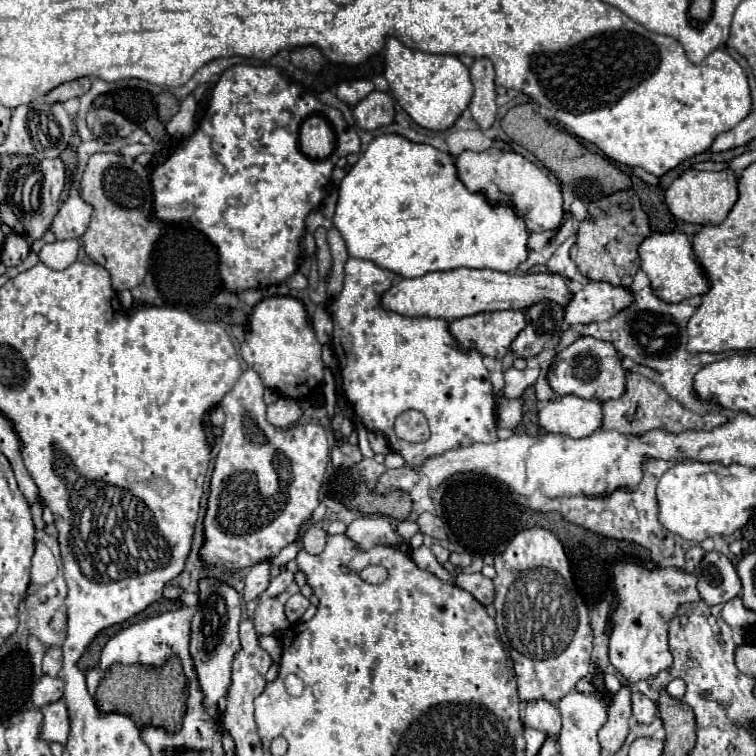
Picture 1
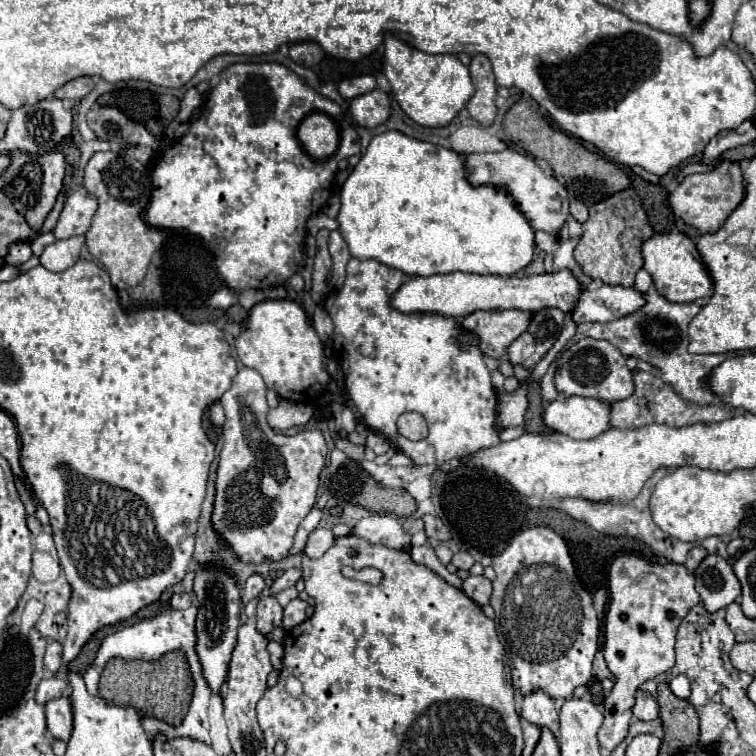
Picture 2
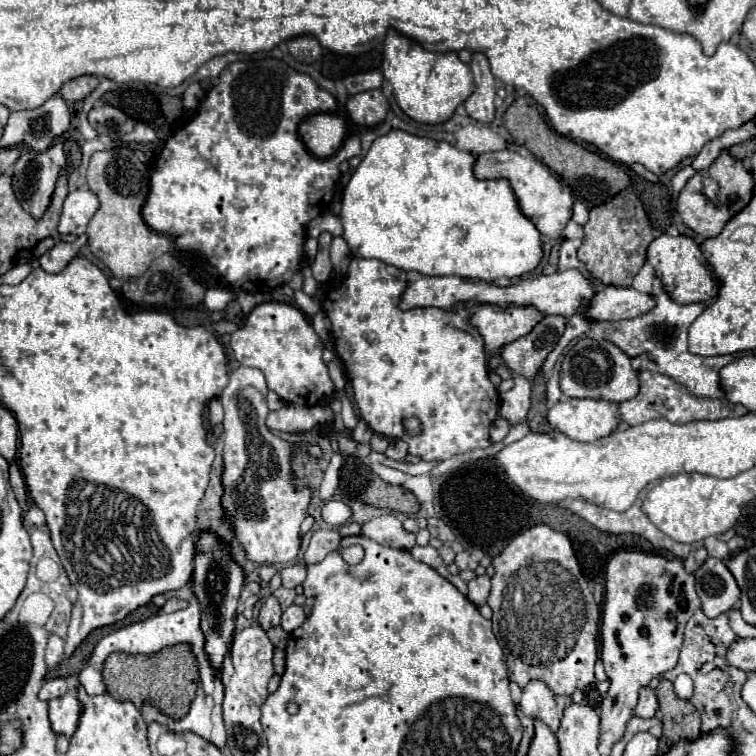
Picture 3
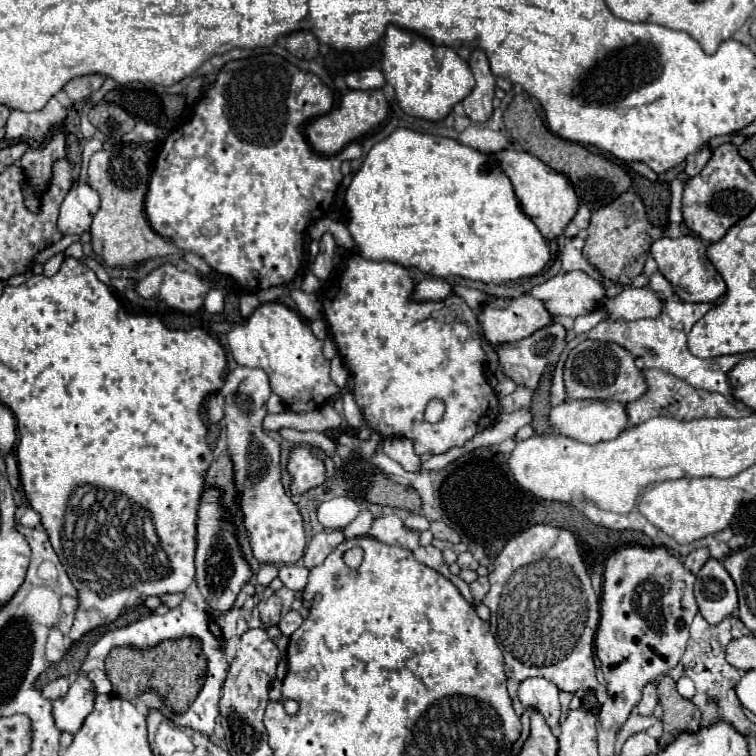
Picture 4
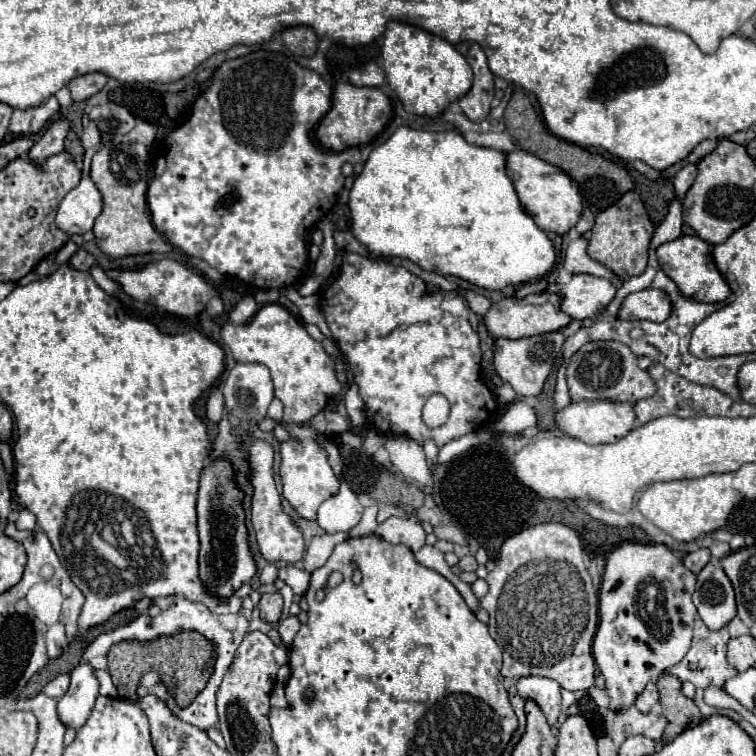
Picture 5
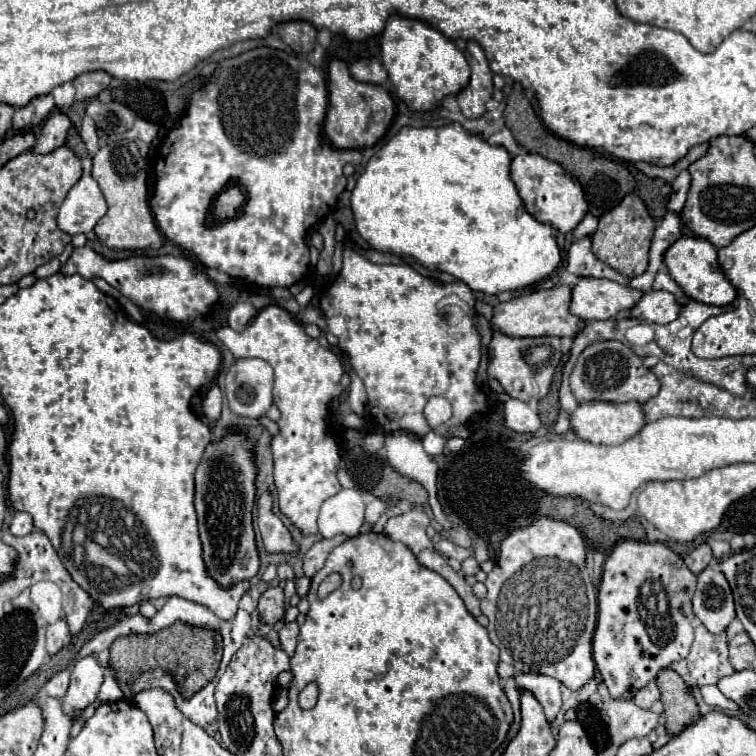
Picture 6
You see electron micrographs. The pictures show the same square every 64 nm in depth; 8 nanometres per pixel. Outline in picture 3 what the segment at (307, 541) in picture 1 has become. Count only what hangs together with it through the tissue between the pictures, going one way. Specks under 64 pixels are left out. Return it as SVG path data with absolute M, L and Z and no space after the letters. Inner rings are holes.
M316 530L310 538L310 544L306 548L304 560L306 564L316 564L320 562L326 554L336 550L340 546L340 534L336 530Z

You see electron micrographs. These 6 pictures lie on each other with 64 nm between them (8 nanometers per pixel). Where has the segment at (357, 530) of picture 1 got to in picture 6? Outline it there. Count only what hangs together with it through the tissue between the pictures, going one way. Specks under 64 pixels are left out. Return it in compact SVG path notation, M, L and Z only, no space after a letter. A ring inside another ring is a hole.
M412 508L410 512L390 518L382 532L394 542L404 542L414 554L418 554L424 548L432 548L432 542L426 536L428 524L428 516L420 508Z

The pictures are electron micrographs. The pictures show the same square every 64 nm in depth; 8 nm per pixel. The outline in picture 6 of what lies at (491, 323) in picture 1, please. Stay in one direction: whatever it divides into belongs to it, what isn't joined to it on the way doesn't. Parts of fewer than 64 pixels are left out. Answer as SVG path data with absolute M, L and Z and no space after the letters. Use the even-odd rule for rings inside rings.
M554 286L550 290L540 290L524 296L516 296L508 302L500 302L492 312L494 330L512 336L512 338L528 338L528 336L576 336L580 318L572 316L568 310L570 304L570 286Z

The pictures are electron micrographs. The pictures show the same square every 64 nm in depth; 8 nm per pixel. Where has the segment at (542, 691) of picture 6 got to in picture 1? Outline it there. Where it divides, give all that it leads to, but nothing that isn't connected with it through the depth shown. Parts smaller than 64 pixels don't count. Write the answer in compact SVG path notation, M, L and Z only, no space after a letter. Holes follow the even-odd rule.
M546 700L530 702L524 712L524 724L530 728L536 728L540 732L546 732L548 736L556 738L560 734L562 722L560 722L560 712L556 710L554 704Z

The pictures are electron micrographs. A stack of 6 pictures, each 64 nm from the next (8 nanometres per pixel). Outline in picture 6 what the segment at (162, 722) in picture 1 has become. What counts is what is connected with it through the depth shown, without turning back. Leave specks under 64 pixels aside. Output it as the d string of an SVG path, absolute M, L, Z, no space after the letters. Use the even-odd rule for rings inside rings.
M176 622L170 628L160 630L156 634L150 634L150 636L132 634L132 636L118 638L110 646L110 668L114 670L116 682L122 688L126 700L132 700L132 696L134 696L130 692L132 680L152 668L162 668L162 670L170 672L174 676L176 684L180 686L180 694L184 694L184 698L190 698L216 676L220 658L222 658L222 640L218 640L218 636L212 630L194 628L194 626L180 624L180 622Z

